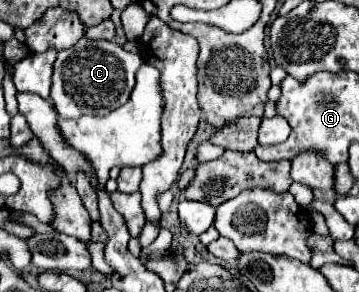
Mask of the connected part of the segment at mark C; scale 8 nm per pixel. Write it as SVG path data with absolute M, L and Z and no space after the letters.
M78 40L72 48L60 50L54 62L52 76L52 102L60 116L80 118L84 114L108 114L128 102L134 88L134 74L144 58L140 54L126 52L116 42L104 40Z

